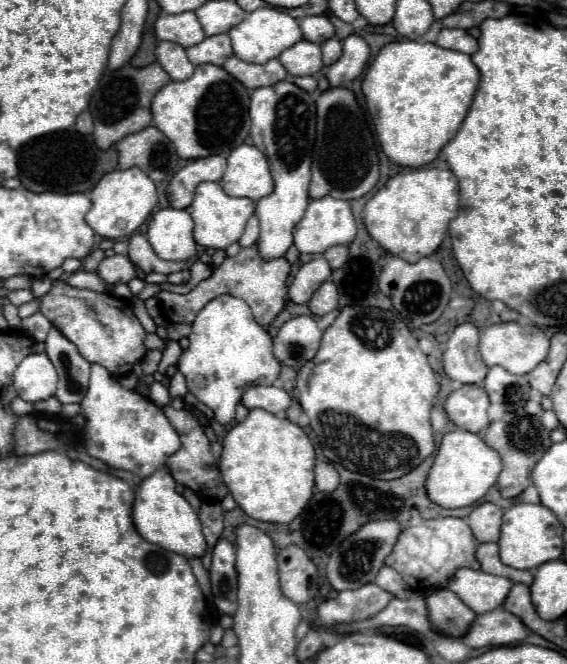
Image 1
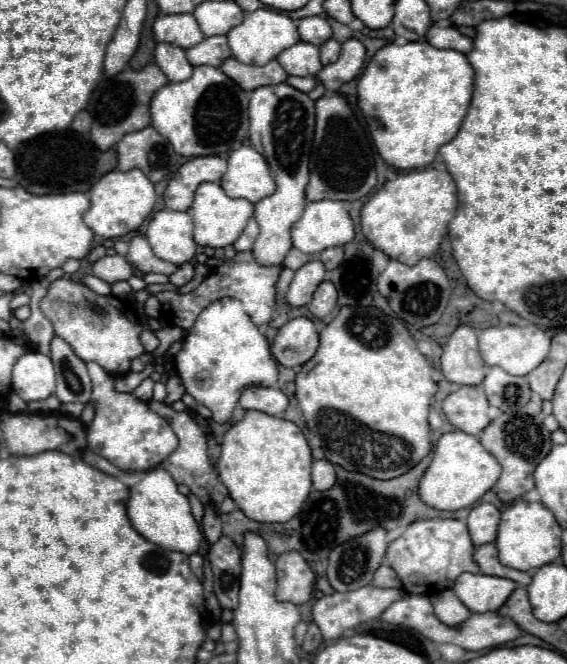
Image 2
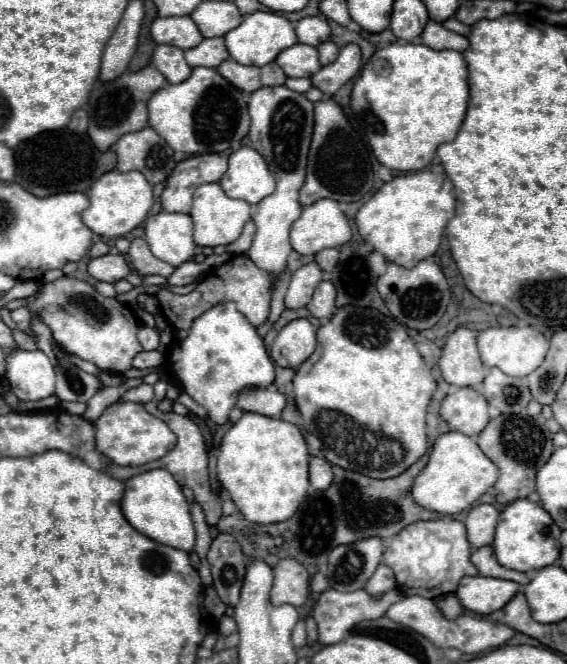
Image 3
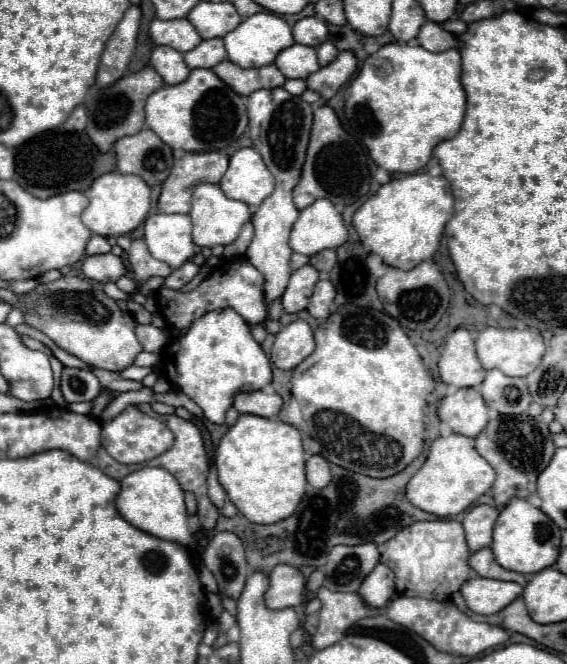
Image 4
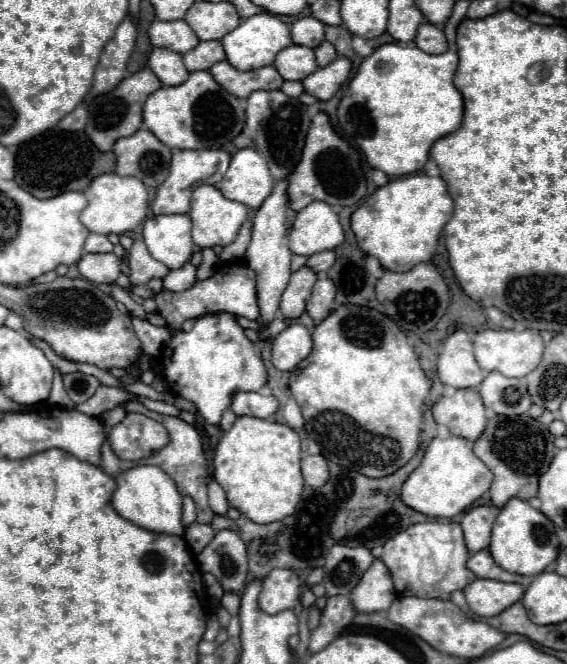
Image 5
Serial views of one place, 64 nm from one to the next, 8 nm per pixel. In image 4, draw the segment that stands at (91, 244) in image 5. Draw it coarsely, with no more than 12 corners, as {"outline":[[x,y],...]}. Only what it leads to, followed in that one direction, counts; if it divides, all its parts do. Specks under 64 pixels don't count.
{"outline":[[92,236],[86,254],[108,254],[110,244],[104,236]]}

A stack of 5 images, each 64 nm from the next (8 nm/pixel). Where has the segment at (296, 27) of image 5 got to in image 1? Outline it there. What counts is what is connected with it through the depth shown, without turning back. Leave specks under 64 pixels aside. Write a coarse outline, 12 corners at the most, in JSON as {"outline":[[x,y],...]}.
{"outline":[[324,14],[300,20],[304,38],[322,44],[334,36]]}

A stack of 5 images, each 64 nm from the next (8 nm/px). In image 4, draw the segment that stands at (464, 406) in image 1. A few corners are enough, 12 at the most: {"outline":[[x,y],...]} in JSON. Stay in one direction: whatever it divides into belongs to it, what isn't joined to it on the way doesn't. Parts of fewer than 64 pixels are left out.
{"outline":[[476,388],[440,400],[438,418],[452,432],[474,438],[488,424]]}

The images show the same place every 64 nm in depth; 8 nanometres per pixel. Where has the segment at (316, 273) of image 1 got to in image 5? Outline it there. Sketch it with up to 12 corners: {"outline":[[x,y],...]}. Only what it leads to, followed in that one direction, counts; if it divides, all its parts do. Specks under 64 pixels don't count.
{"outline":[[308,266],[292,272],[280,300],[284,318],[304,312],[316,280]]}

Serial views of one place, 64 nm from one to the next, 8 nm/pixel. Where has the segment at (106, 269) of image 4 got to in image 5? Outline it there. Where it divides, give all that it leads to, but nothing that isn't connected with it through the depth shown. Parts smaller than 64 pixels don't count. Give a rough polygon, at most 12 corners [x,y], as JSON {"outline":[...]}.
{"outline":[[84,254],[80,274],[96,284],[120,276],[120,258]]}

